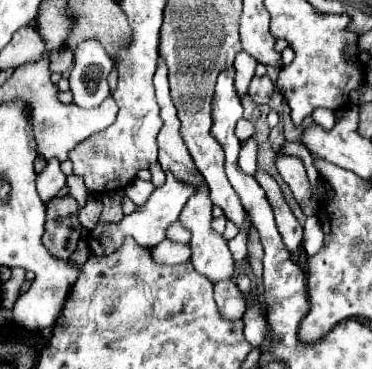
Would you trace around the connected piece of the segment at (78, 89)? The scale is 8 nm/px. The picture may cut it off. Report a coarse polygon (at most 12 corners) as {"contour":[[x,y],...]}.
{"contour":[[96,39],[78,43],[70,71],[74,103],[86,109],[110,95],[114,63]]}

